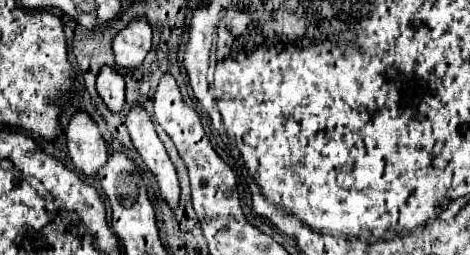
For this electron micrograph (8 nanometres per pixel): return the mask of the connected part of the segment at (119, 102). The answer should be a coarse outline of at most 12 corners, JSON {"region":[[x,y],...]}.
{"region":[[111,66],[97,76],[105,106],[119,114],[125,106],[125,82]]}

